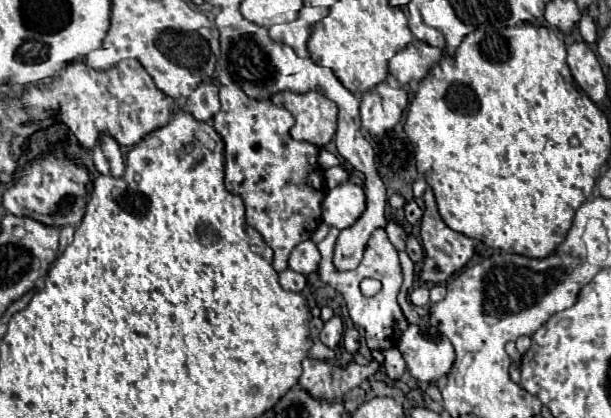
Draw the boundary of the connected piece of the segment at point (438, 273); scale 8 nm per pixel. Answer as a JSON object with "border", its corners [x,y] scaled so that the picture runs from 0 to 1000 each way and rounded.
{"border":[[[699,450],[696,464],[692,464],[692,478],[696,478],[696,512],[692,512],[692,526],[689,526],[689,574],[692,574],[692,598],[696,598],[696,617],[692,617],[692,646],[689,646],[689,665],[696,675],[709,675],[709,679],[725,679],[732,675],[748,646],[755,646],[768,617],[777,608],[777,589],[774,589],[774,574],[764,569],[761,560],[751,560],[745,550],[738,550],[718,502],[715,502],[715,488],[712,488],[712,469],[709,469],[709,455]]]}

